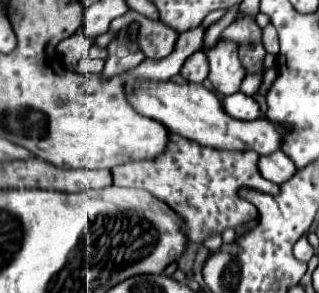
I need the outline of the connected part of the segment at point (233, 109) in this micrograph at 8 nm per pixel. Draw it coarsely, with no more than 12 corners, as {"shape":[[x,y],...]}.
{"shape":[[245,93],[223,97],[229,115],[243,121],[259,119],[259,103]]}

